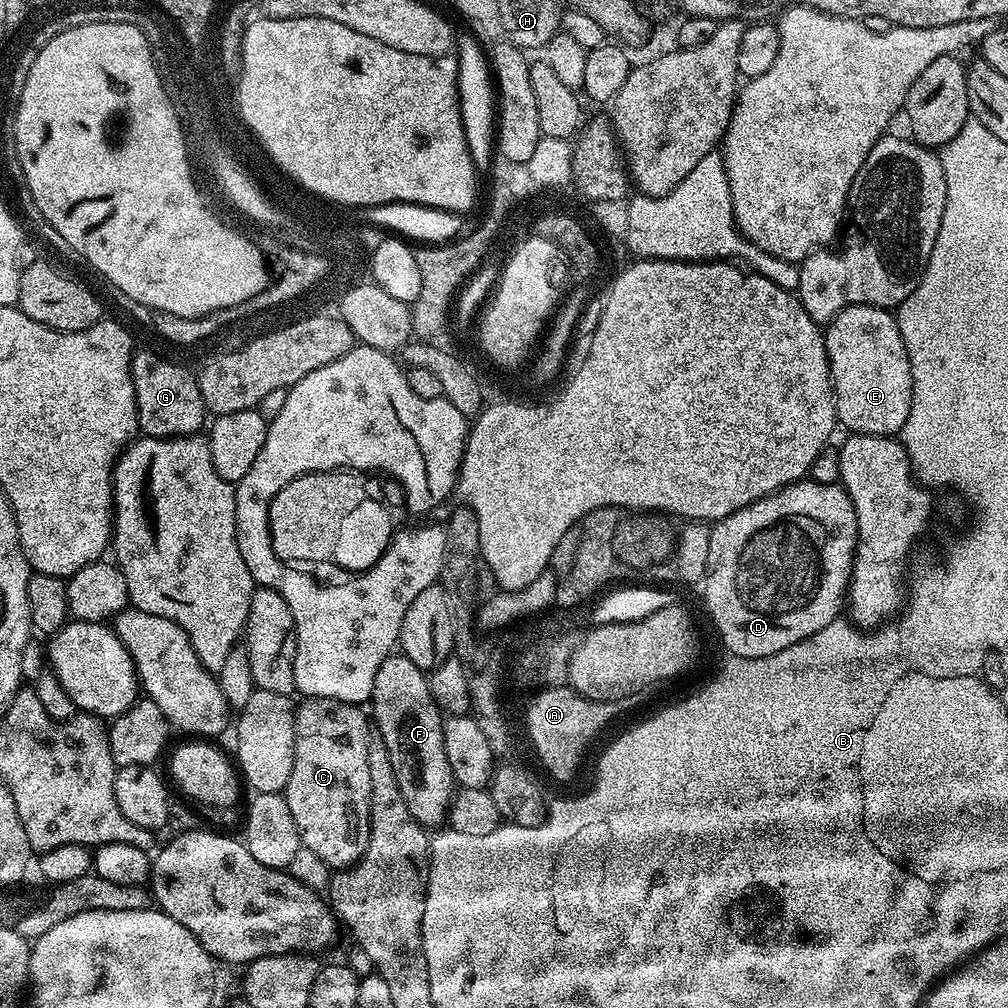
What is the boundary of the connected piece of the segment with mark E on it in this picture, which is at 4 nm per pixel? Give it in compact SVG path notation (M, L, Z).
M850 304L828 321L824 345L836 396L837 421L858 436L899 434L906 418L910 418L912 371L895 315L887 308Z

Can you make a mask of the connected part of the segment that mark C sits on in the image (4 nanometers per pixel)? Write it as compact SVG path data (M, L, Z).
M317 696L299 702L301 704L296 708L294 766L282 795L286 806L290 806L294 826L298 826L301 845L318 854L329 869L347 870L360 861L362 854L366 854L366 846L370 842L370 720L365 709L355 704Z

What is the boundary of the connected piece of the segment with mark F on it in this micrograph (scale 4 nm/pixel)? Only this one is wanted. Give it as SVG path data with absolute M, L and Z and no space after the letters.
M393 654L382 662L382 666L378 666L378 674L374 674L370 716L374 721L375 731L386 746L386 754L390 754L390 766L394 770L394 778L398 778L398 790L402 790L402 798L406 798L410 814L414 814L414 818L423 824L425 829L439 829L447 821L448 808L452 805L454 795L452 771L450 762L446 762L444 749L445 717L430 694L428 676L418 666L414 666L408 656Z

